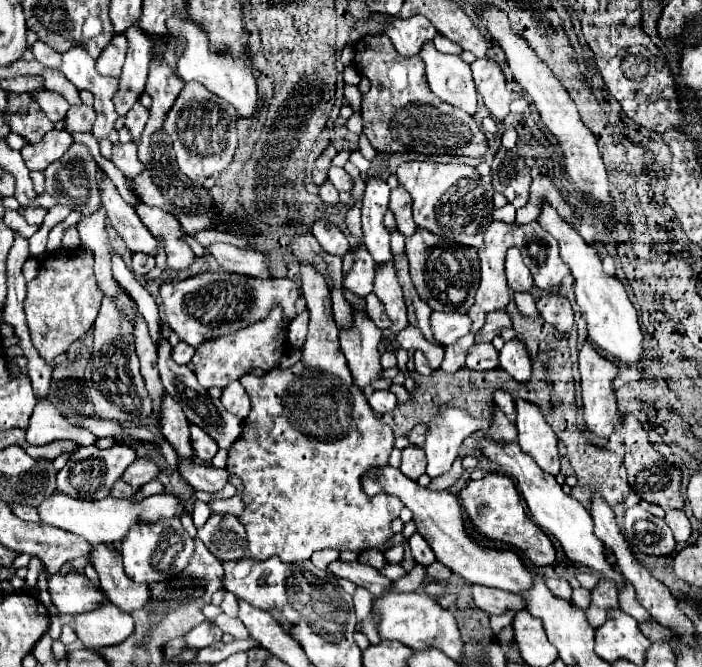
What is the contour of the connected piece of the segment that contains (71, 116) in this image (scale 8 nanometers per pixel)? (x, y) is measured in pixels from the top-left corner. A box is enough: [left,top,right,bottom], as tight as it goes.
[64,105,94,133]

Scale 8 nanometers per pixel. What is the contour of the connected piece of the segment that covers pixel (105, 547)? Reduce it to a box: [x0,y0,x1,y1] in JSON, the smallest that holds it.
[90,543,150,613]

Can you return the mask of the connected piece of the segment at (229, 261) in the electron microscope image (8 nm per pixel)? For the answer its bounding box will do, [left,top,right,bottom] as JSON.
[208,243,268,277]

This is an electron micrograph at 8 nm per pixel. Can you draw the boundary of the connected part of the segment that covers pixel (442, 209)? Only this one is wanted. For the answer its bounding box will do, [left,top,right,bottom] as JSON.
[396,161,492,249]

